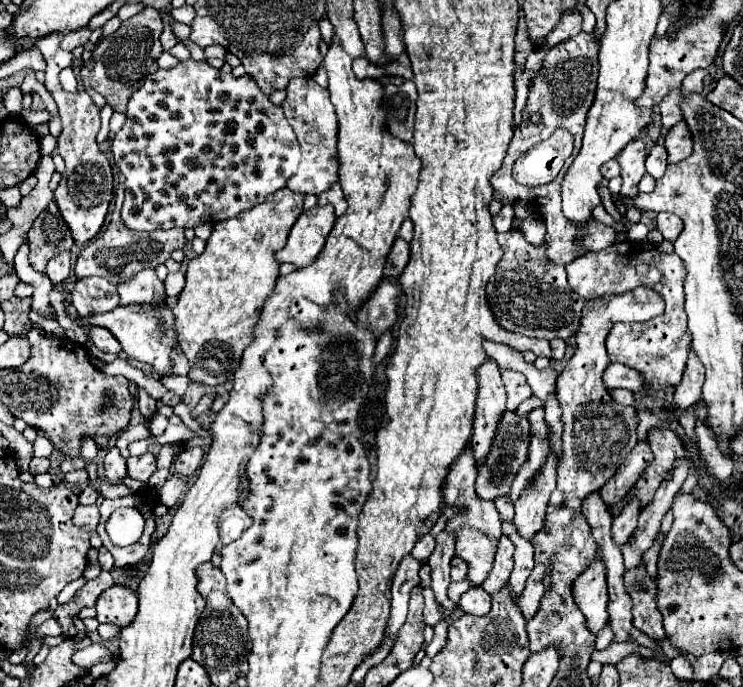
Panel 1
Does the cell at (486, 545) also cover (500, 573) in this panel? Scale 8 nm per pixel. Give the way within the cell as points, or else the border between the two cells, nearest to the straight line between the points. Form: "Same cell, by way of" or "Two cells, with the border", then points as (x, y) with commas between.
Two cells, with the border (482, 585), (485, 577), (488, 577), (492, 569), (497, 543), (503, 533)

